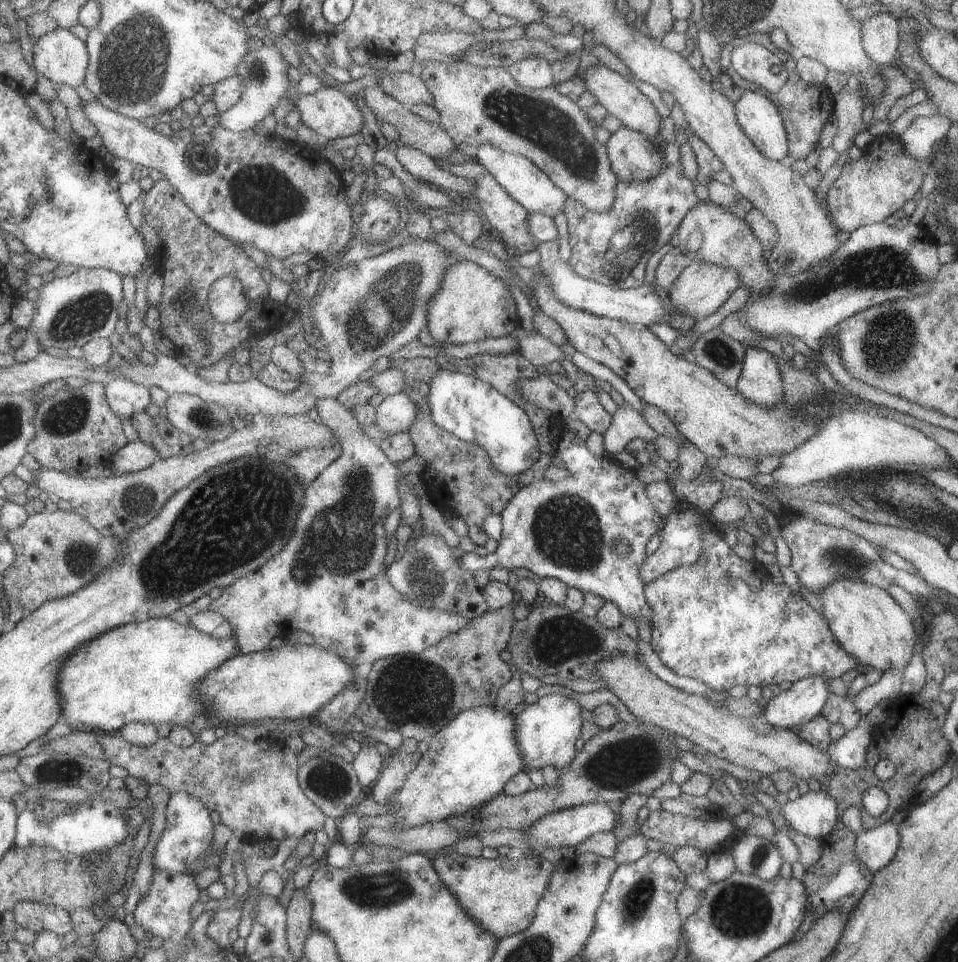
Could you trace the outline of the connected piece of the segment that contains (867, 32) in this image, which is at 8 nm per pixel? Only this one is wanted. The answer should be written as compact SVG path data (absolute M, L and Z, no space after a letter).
M880 12L860 21L861 42L865 54L877 65L897 65L898 22L893 14Z

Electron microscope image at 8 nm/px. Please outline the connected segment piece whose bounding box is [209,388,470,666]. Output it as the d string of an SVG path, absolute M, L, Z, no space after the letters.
M310 388L310 397L314 396L316 400L314 406L318 412L318 416L320 417L321 422L332 432L332 435L338 441L337 448L339 448L339 454L329 466L326 466L311 481L309 486L304 488L303 506L301 506L299 514L297 514L297 520L291 538L284 544L284 547L276 555L273 555L267 563L263 564L261 568L236 580L231 586L225 588L221 592L221 596L213 600L210 604L209 610L221 613L229 621L229 624L232 624L236 634L235 638L240 645L240 650L243 654L256 653L267 649L269 640L275 638L275 636L279 636L281 618L283 618L283 628L287 628L287 630L293 628L293 630L303 630L303 632L307 632L307 634L312 636L314 644L317 647L336 654L351 666L365 664L365 662L370 662L372 664L372 662L375 662L376 660L393 655L420 653L422 650L437 644L447 635L456 633L460 628L465 627L470 622L466 618L455 615L452 612L419 607L416 604L409 602L405 596L398 590L395 590L395 587L390 583L385 572L386 568L383 566L383 556L385 556L387 546L383 523L385 522L385 518L387 518L387 514L399 506L400 496L398 495L398 490L396 488L396 480L399 475L401 476L401 473L389 462L387 457L385 457L383 451L379 449L377 441L370 439L359 430L360 426L350 413L350 409L346 409L335 397L321 397L315 395Z

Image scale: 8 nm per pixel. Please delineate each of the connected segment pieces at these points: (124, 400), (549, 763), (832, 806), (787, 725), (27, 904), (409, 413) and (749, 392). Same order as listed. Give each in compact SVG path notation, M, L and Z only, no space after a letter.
M117 377L106 385L106 395L109 406L121 420L130 418L133 421L133 416L143 412L152 402L149 387L123 377Z
M543 695L514 718L515 744L522 758L522 770L541 770L543 767L556 768L557 772L573 760L576 753L575 741L581 730L579 705L572 699L556 695Z
M809 790L804 796L786 802L782 813L791 829L819 841L839 822L835 801L822 790L816 794Z
M810 676L792 682L786 691L779 691L768 700L764 710L767 724L793 731L820 714L825 699L831 694L825 679Z
M21 901L13 911L21 927L36 933L49 930L62 938L65 934L73 932L71 910L66 908L39 901Z
M399 392L384 396L374 407L372 424L388 435L392 435L396 432L407 431L415 415L416 409L412 400Z
M744 347L741 370L734 386L747 400L762 407L782 402L782 378L776 358L765 349Z

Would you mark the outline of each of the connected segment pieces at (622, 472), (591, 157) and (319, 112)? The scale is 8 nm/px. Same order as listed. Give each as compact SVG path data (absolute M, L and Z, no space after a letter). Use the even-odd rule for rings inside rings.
M575 437L568 448L558 450L557 454L569 471L560 481L538 481L522 486L508 500L499 516L502 520L502 533L498 545L491 555L478 557L473 552L463 553L456 560L462 569L469 571L473 577L482 571L489 571L495 565L511 571L513 568L527 568L541 579L560 580L568 587L576 588L582 593L593 593L604 602L615 604L623 618L632 618L637 626L639 622L652 620L652 612L644 595L644 584L638 577L641 563L644 563L645 544L651 536L659 532L665 519L655 511L645 495L644 485L636 478L634 465L628 459L622 459L622 465L615 464L609 456L596 458L585 447L585 441ZM617 538L627 540L631 551L624 558L611 552L611 545Z
M424 61L419 68L418 77L432 96L432 107L440 114L439 125L449 135L455 146L492 144L506 153L515 153L530 160L551 182L568 197L579 202L588 211L602 213L611 208L618 178L611 170L606 146L594 137L594 122L561 93L555 91L553 84L542 89L522 87L509 74L507 69L490 66L478 67L465 61Z
M321 87L313 94L300 94L295 102L293 110L299 112L300 122L303 126L307 126L312 130L317 139L324 142L327 140L335 140L335 138L343 138L351 136L359 132L361 128L361 112L359 111L359 103L356 106L339 90L329 87Z

